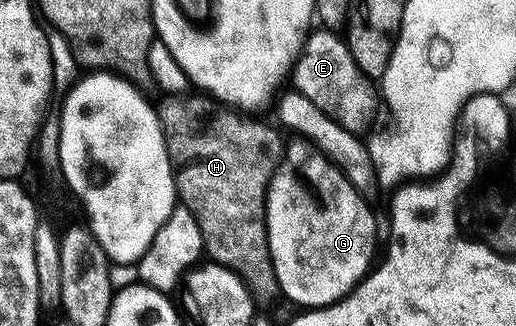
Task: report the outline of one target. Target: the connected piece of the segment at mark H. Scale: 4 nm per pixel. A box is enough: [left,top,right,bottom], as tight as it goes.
[157,93,285,304]

